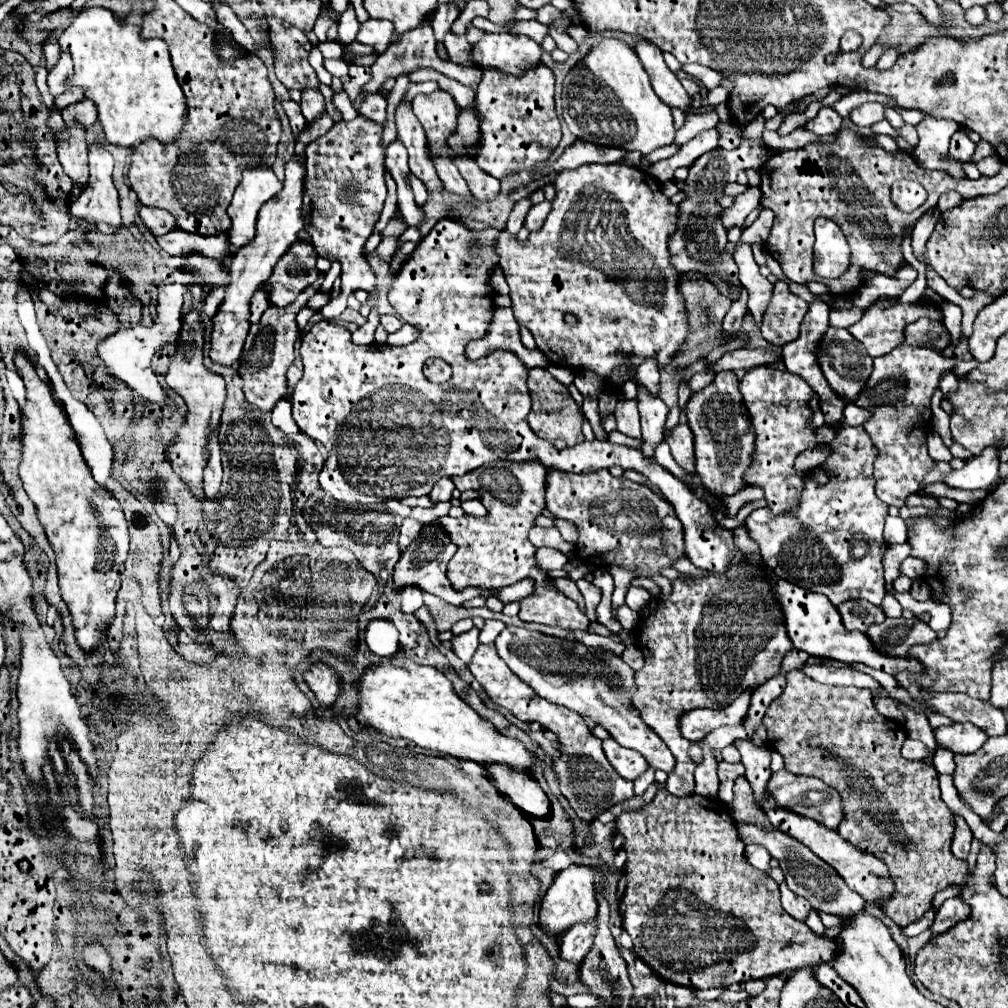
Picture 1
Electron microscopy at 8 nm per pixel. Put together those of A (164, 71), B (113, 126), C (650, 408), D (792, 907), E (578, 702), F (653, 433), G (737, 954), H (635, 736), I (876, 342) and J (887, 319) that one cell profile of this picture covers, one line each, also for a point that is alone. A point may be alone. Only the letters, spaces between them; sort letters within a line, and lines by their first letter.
A B
C F
D
E H
G
I J

